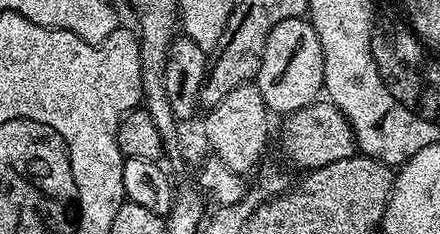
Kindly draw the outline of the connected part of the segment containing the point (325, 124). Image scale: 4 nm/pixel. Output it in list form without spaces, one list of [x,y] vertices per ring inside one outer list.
[[[317,101],[298,109],[294,113],[283,116],[280,127],[280,151],[296,167],[304,167],[305,172],[316,171],[319,167],[334,165],[334,161],[348,159],[351,155],[357,154],[356,134],[352,126],[346,121],[346,117],[338,110],[333,103]]]

